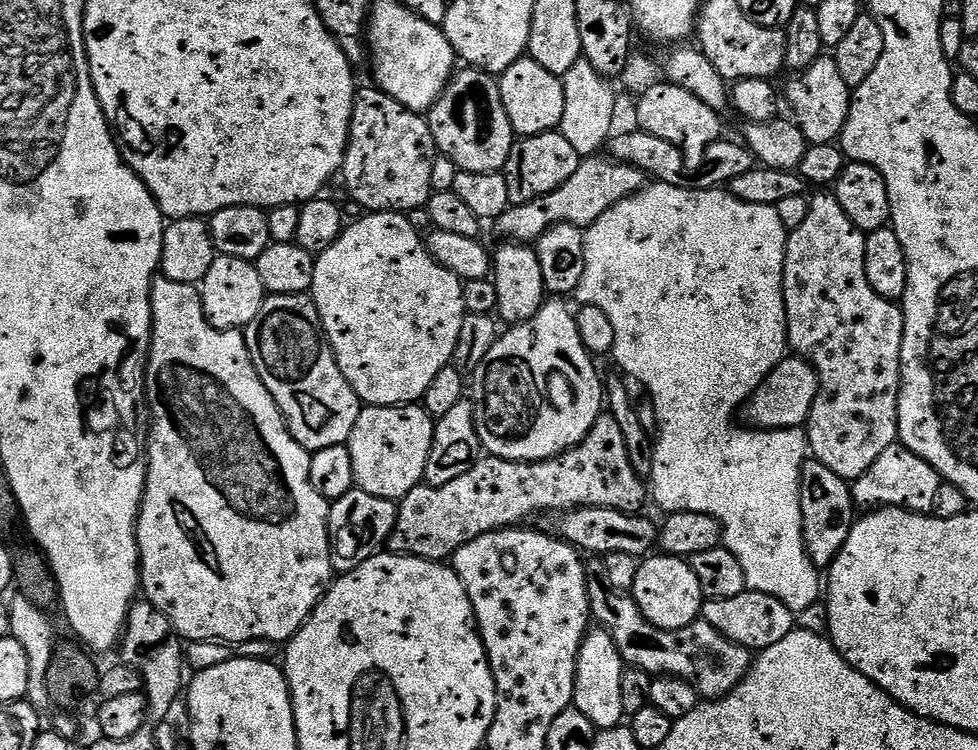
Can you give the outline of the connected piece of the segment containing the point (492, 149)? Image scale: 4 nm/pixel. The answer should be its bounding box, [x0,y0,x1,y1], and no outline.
[426,66,518,172]

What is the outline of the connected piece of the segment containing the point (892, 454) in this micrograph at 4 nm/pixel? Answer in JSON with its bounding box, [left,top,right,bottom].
[851,443,942,513]

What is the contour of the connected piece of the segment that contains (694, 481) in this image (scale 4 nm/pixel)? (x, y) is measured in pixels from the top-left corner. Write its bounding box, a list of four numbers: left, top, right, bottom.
[574,182,822,614]

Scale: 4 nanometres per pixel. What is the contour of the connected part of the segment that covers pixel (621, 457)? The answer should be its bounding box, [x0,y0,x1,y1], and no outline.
[387,414,646,561]

